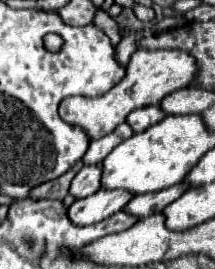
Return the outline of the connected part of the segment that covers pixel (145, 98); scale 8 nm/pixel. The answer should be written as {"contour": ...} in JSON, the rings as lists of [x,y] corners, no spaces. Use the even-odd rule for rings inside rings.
{"contour":[[[139,48],[129,64],[127,64],[127,76],[113,86],[107,94],[99,98],[83,98],[83,96],[71,96],[65,98],[59,106],[59,116],[65,122],[77,124],[85,128],[91,140],[103,138],[105,134],[113,132],[121,122],[125,122],[127,114],[135,108],[145,108],[151,104],[159,104],[169,92],[185,88],[193,84],[197,78],[197,62],[195,58],[185,50],[171,50],[171,48],[159,48],[159,50],[143,50]]]}

